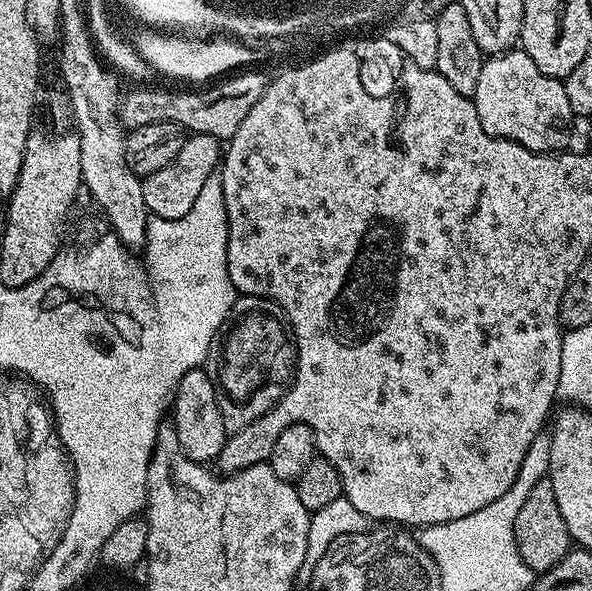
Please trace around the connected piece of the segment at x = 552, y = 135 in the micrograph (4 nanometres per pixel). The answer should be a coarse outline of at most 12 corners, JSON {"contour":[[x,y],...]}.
{"contour":[[526,52],[489,56],[471,97],[483,130],[568,149],[567,90]]}

